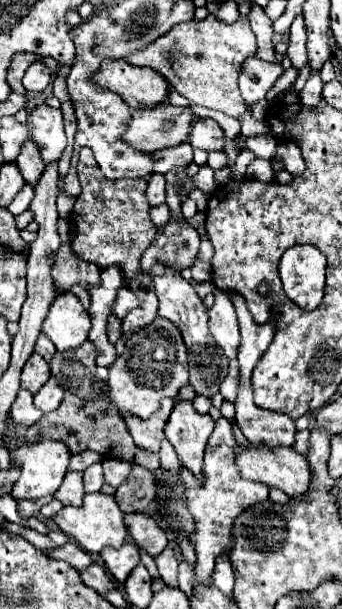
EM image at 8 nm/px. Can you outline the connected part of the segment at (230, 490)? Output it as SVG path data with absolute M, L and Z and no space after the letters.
M218 445L216 449L206 449L204 481L192 477L192 473L180 473L180 479L186 485L188 509L196 519L196 533L192 535L192 543L194 543L196 555L198 555L196 577L200 583L210 585L210 573L214 569L214 559L222 551L230 551L230 547L232 547L232 523L234 523L234 519L246 507L266 499L268 485L260 485L258 481L242 479L236 465L234 465L234 453L228 445Z

